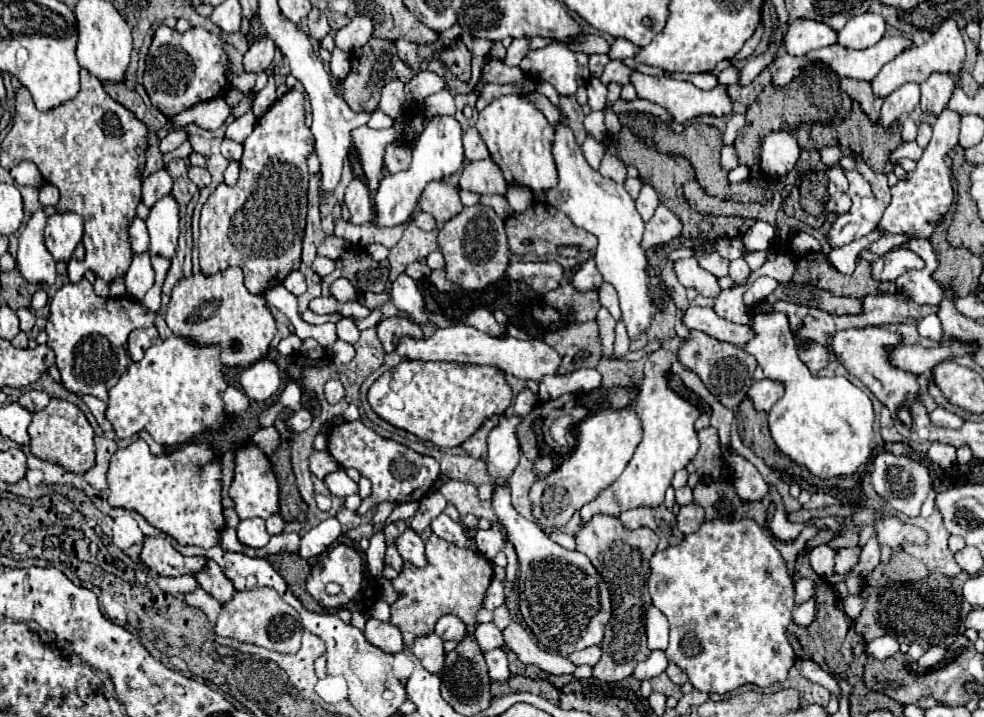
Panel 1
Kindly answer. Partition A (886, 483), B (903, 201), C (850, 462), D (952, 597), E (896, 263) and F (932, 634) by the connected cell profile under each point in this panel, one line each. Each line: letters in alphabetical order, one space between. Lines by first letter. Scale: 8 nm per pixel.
A
B
C
D F
E

